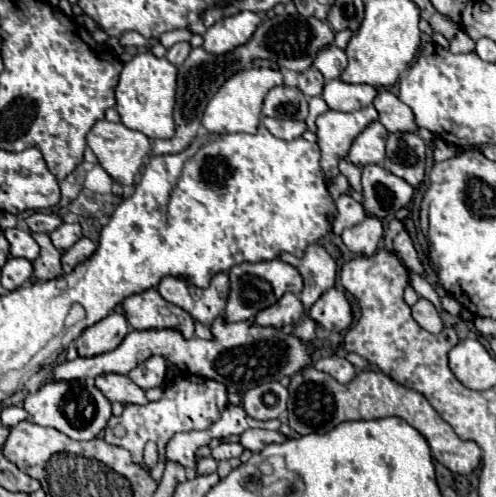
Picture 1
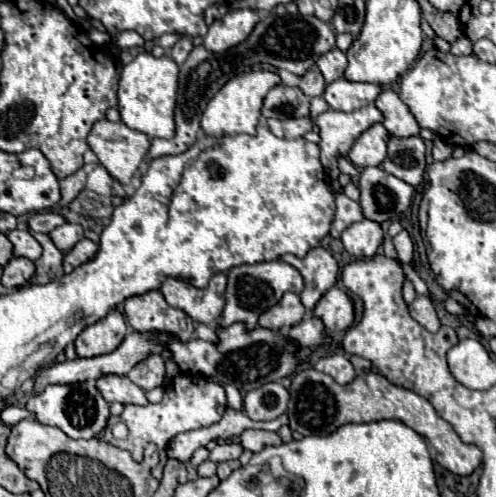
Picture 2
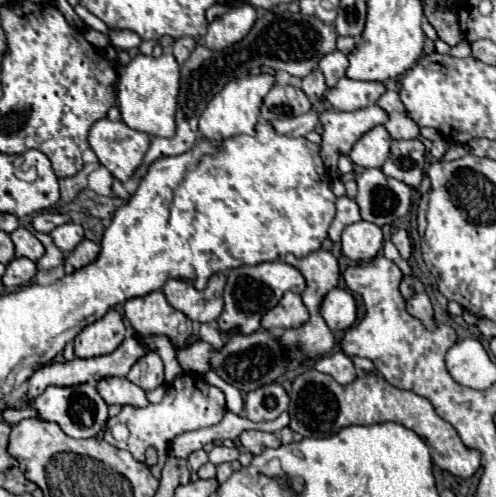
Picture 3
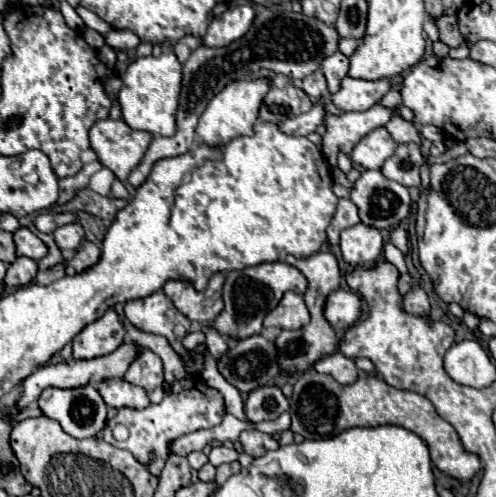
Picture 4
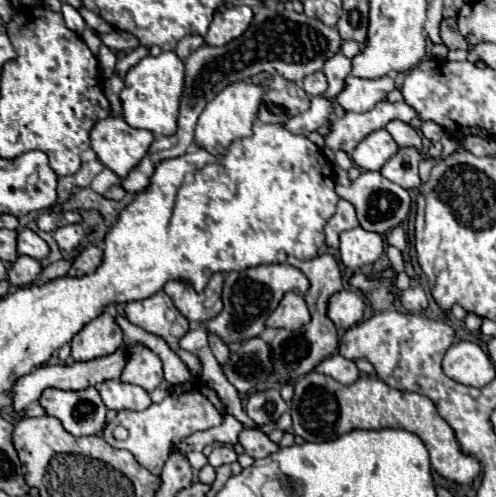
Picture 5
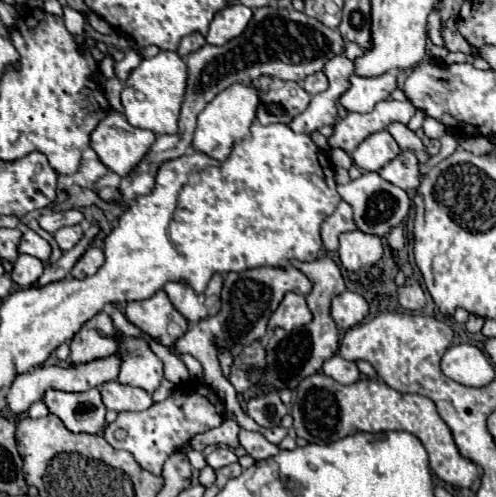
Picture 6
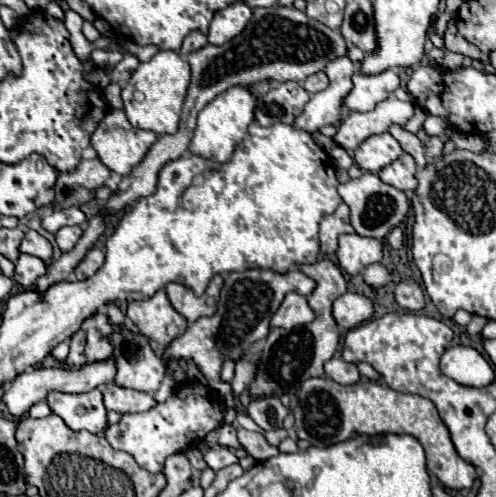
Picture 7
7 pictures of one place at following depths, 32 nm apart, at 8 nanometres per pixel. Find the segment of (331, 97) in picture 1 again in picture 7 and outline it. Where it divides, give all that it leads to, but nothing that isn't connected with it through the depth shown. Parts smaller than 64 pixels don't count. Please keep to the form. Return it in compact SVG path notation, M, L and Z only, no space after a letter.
M388 70L376 76L354 74L352 84L352 90L344 98L344 106L354 112L370 112L378 102L386 100L400 86L400 80L396 72Z

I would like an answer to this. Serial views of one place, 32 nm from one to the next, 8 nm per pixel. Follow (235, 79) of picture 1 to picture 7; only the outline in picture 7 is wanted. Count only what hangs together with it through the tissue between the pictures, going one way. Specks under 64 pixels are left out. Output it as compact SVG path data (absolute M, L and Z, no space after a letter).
M232 86L226 92L218 94L200 114L198 114L198 126L194 130L194 138L190 144L190 150L194 154L200 154L204 158L210 158L214 162L228 162L234 146L248 136L248 126L254 120L254 108L256 108L256 96L246 86Z

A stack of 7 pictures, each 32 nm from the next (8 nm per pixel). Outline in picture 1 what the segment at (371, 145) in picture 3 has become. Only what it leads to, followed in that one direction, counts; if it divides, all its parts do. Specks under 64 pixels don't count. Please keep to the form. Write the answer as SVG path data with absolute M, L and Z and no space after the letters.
M374 120L352 142L348 160L358 168L362 168L364 164L380 164L384 160L386 136L388 136L388 130L378 120Z

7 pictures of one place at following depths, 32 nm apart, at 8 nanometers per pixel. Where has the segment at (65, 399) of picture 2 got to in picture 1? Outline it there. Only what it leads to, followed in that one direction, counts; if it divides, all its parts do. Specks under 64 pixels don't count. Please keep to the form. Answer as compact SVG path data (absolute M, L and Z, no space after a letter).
M58 380L48 382L38 392L28 394L24 400L24 410L30 414L30 420L40 426L50 426L70 436L72 440L92 440L96 438L106 422L112 416L110 400L94 386L92 380Z

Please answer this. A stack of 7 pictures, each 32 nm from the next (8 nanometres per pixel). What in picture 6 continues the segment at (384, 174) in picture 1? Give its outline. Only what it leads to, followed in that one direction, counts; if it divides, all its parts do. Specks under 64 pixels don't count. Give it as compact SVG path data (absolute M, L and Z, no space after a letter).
M364 172L360 178L350 180L346 186L339 184L337 192L342 200L346 200L354 208L356 226L362 232L376 234L376 236L386 236L394 226L398 226L406 218L410 210L410 198L406 190L384 180L378 172Z

